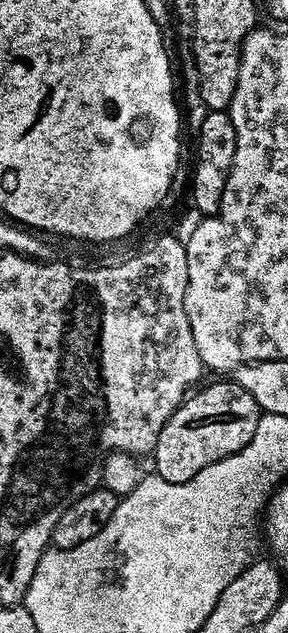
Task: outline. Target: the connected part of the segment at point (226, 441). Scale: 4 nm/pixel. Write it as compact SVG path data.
M235 379L216 381L205 389L199 389L185 396L158 435L154 473L171 485L186 483L194 479L202 467L210 467L210 463L218 463L218 459L242 451L242 447L254 439L254 430L258 428L262 412L260 404Z

